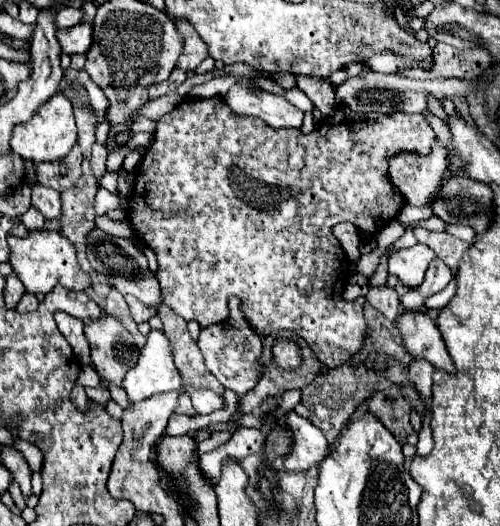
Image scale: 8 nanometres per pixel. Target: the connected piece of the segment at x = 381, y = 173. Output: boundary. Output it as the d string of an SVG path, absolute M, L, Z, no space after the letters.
M209 98L209 100L195 100L189 104L179 104L169 114L161 116L161 120L157 122L155 134L153 134L155 136L153 144L147 150L147 154L143 156L141 166L137 168L139 178L135 180L135 186L133 186L133 196L131 196L133 204L127 212L129 220L135 226L139 240L143 240L157 254L159 270L155 272L155 278L161 284L161 296L181 318L185 318L187 322L197 320L201 324L201 328L219 324L227 316L227 296L235 294L241 298L243 312L259 334L269 334L273 330L291 330L297 336L303 336L307 340L307 344L311 346L315 356L325 366L329 366L329 368L341 366L361 348L367 324L365 324L362 305L355 301L348 302L339 296L347 281L350 263L339 240L333 236L331 228L337 222L351 220L363 242L374 238L374 234L378 234L384 226L390 223L405 204L399 188L389 178L389 160L401 152L417 154L423 158L429 156L431 146L435 142L435 132L429 126L429 122L425 120L425 116L407 116L407 114L399 114L399 112L395 112L395 114L359 114L359 112L349 110L347 104L339 104L333 110L333 114L325 116L321 120L321 124L315 126L315 130L311 130L309 134L303 134L299 128L275 130L263 122L245 122L245 120L255 120L255 118L243 118L243 116L233 114L223 98Z

